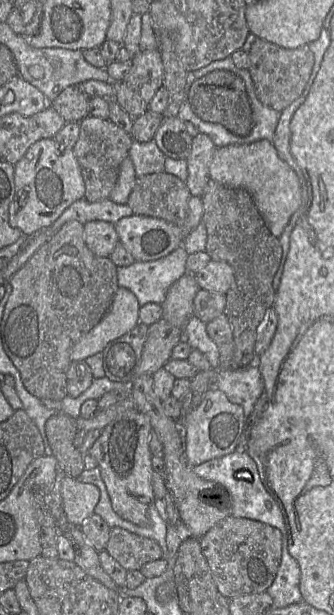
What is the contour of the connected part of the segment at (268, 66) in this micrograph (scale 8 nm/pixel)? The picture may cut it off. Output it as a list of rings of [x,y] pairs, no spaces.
[[[256,39],[250,50],[249,72],[256,97],[260,102],[278,112],[283,111],[304,92],[314,66],[314,55],[308,45],[288,49],[263,39]]]

